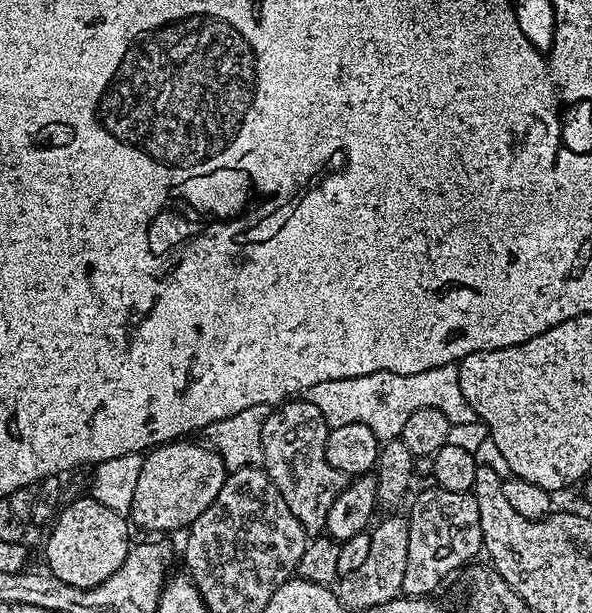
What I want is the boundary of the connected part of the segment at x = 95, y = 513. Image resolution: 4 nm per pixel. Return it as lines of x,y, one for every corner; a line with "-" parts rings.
89,496
65,503
61,508
62,515
55,520
46,542
46,562
50,565
47,567
49,573
64,580
64,584
87,590
108,580
108,576
124,564
132,545
132,526
123,515
104,508
104,504

